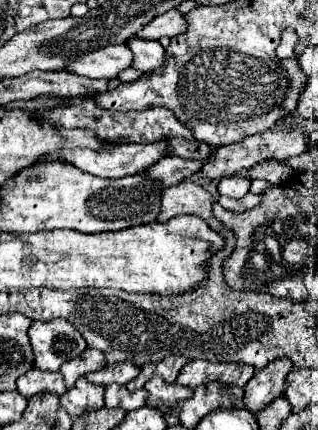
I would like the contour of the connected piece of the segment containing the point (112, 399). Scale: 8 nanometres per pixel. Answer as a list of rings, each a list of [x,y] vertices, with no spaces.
[[[110,384],[106,388],[108,408],[124,408],[126,412],[130,412],[136,408],[142,408],[146,404],[146,398],[148,398],[148,392],[144,388],[136,392],[130,392],[126,386],[120,386],[120,384]]]

